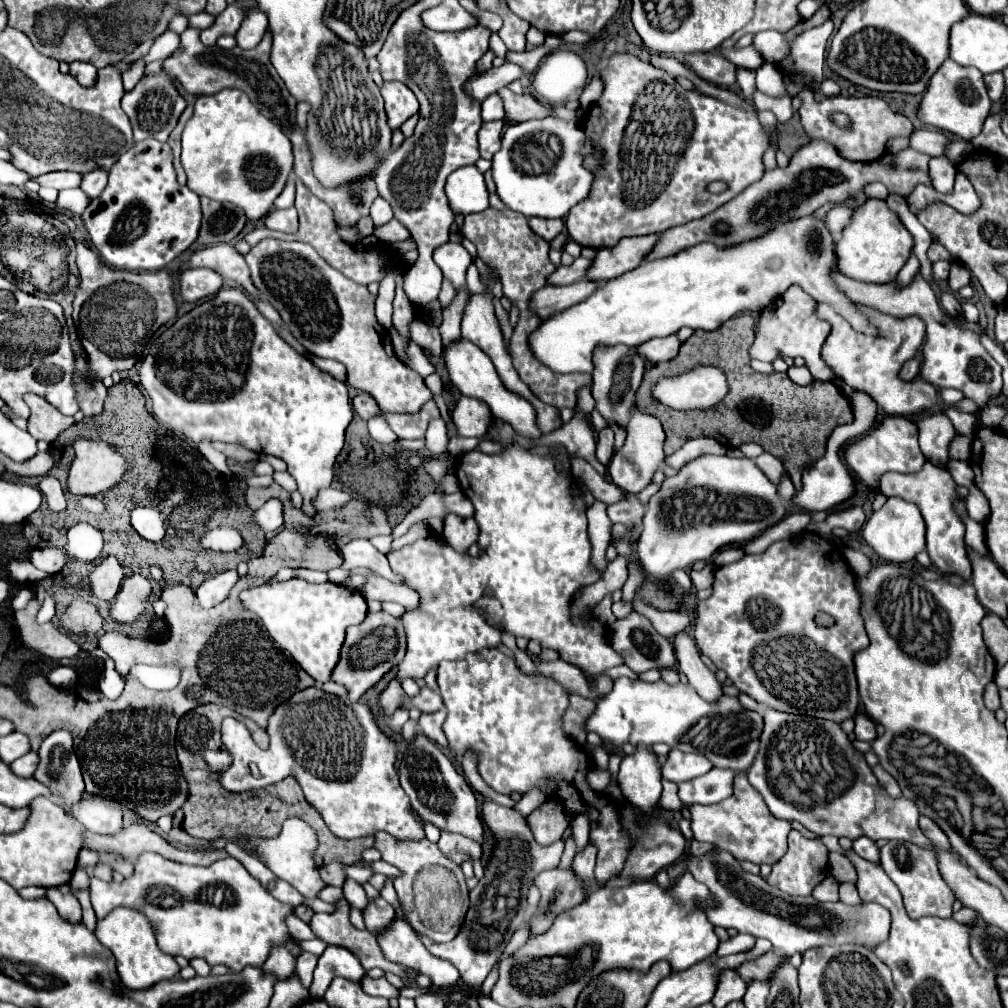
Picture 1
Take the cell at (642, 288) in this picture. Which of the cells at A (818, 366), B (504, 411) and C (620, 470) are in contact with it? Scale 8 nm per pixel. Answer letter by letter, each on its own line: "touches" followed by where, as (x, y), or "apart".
A: touches (787, 289)
B: apart
C: apart

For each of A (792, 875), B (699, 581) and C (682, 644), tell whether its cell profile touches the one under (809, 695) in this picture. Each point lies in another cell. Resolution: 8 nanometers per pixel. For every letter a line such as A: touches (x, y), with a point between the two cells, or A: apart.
A: apart
B: touches (713, 577)
C: touches (695, 644)

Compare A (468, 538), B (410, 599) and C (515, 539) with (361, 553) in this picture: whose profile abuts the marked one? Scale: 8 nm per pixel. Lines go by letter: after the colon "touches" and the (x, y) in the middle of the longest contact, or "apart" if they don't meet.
A: apart
B: touches (386, 577)
C: touches (391, 569)

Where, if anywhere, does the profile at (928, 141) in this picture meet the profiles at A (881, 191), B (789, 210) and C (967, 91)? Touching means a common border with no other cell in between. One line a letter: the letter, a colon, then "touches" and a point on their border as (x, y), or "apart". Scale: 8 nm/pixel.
A: apart
B: touches (920, 151)
C: touches (942, 132)

